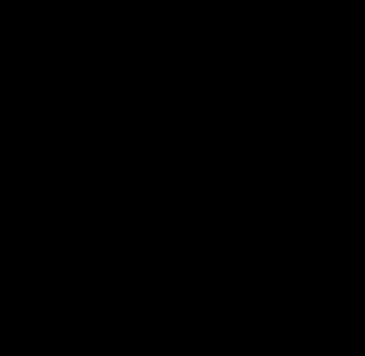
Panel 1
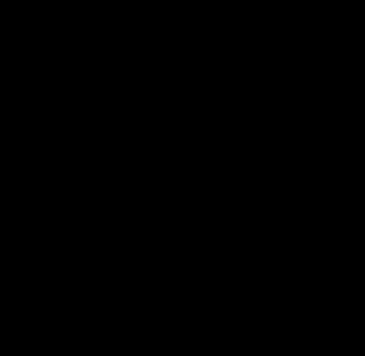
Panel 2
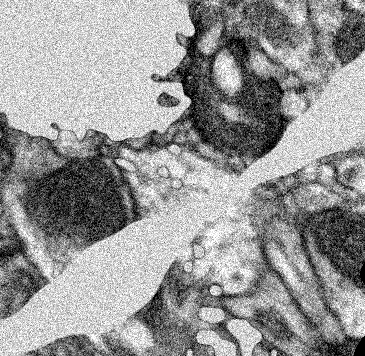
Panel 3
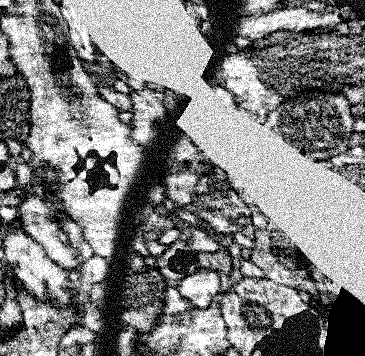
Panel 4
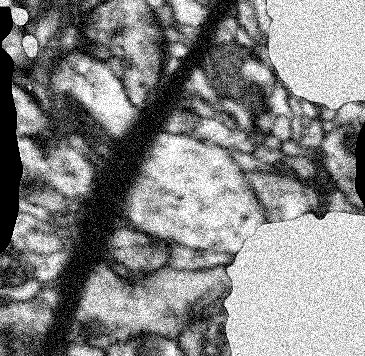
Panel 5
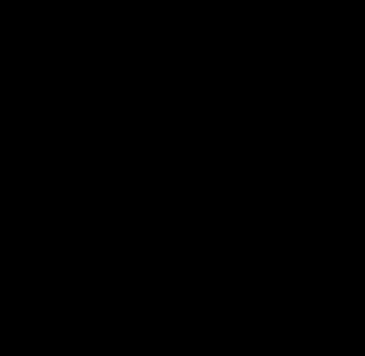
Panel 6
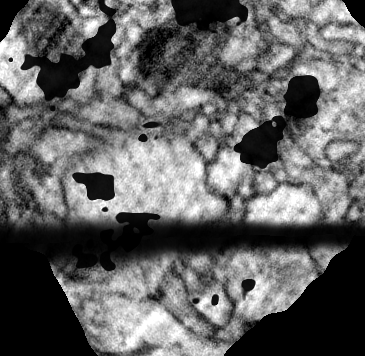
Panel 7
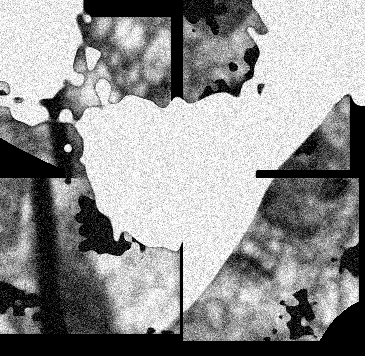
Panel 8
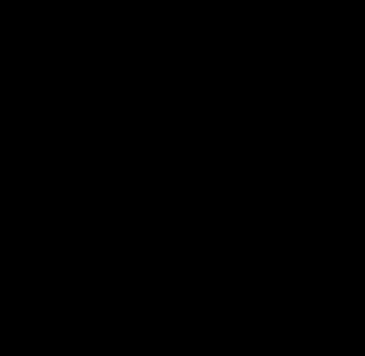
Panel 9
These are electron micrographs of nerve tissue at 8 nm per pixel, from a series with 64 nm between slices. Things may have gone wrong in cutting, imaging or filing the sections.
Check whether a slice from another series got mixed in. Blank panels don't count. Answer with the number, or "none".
4

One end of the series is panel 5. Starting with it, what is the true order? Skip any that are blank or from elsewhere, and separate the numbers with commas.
5, 7, 8, 3

